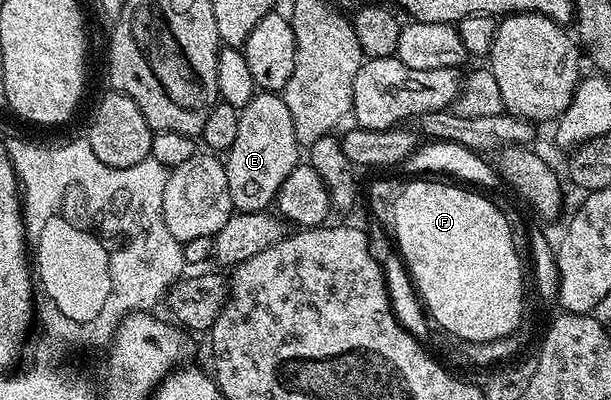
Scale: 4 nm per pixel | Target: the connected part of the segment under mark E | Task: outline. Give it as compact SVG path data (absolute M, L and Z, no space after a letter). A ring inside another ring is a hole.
M257 92L245 106L239 107L239 111L238 133L222 158L232 209L236 212L267 211L275 203L290 172L302 162L302 144L296 139L290 108L286 108L279 93Z

